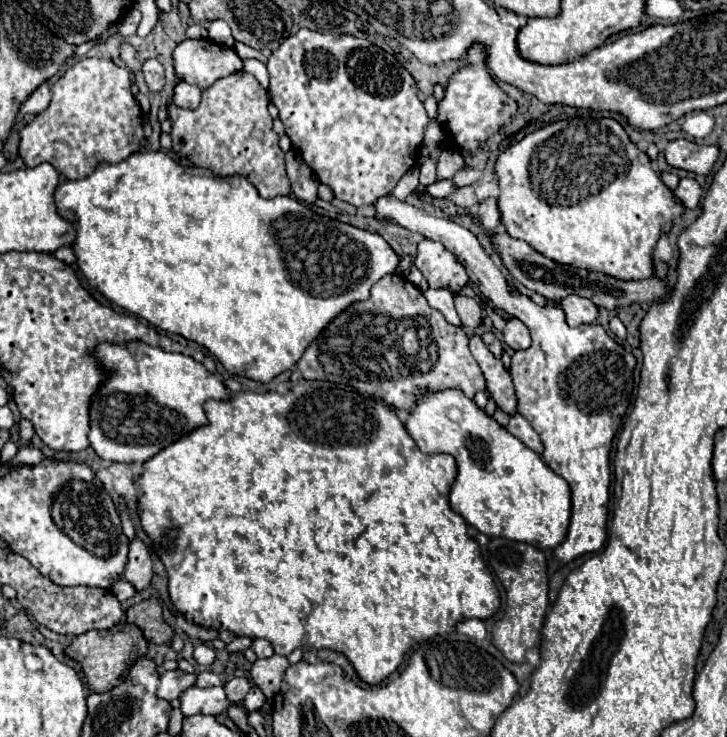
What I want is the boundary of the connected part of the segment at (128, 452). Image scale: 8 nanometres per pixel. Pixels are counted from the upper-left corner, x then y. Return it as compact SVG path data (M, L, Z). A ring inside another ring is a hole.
M99 342L93 350L93 358L107 368L107 378L99 384L99 390L91 398L89 418L91 418L91 432L89 442L99 458L109 462L145 462L155 456L161 448L169 446L183 434L207 424L203 404L207 400L227 400L229 394L223 382L205 370L203 364L195 362L191 356L179 352L167 352L159 346L149 346L145 342Z

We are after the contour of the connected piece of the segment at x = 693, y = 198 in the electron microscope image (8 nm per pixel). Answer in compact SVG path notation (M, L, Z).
M683 178L675 190L675 196L681 200L681 204L685 208L697 208L699 206L699 200L701 200L701 194L703 190L699 188L699 184L691 178Z

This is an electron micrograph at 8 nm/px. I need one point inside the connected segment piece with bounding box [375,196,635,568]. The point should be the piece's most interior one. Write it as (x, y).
(573, 385)

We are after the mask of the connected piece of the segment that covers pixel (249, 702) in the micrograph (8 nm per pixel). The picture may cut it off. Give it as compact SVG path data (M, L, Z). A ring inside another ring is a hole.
M253 686L253 688L249 690L249 694L245 696L245 700L243 700L245 710L247 710L247 712L253 712L253 710L259 710L263 704L265 704L263 692L261 692L257 686Z

